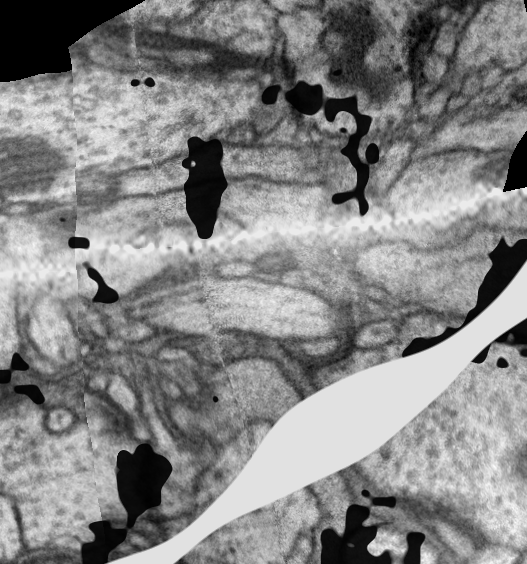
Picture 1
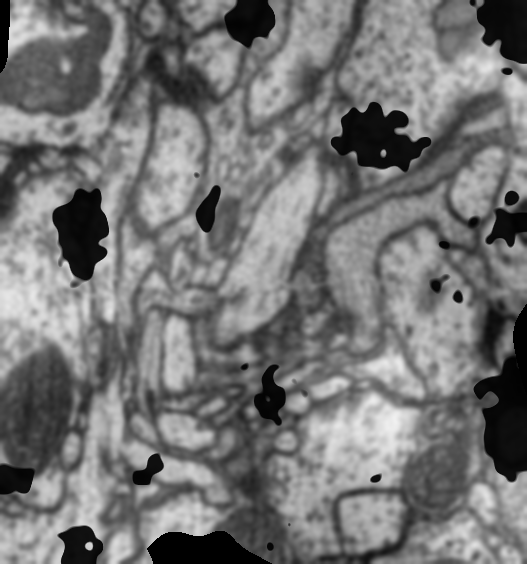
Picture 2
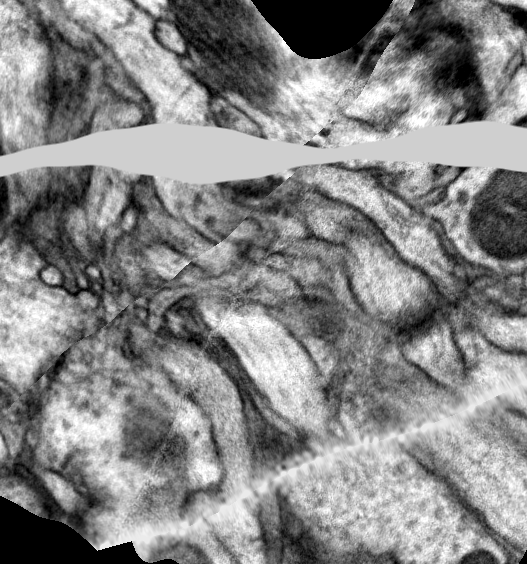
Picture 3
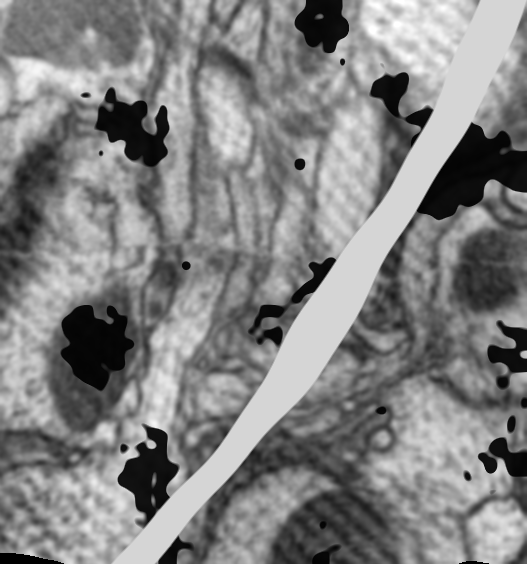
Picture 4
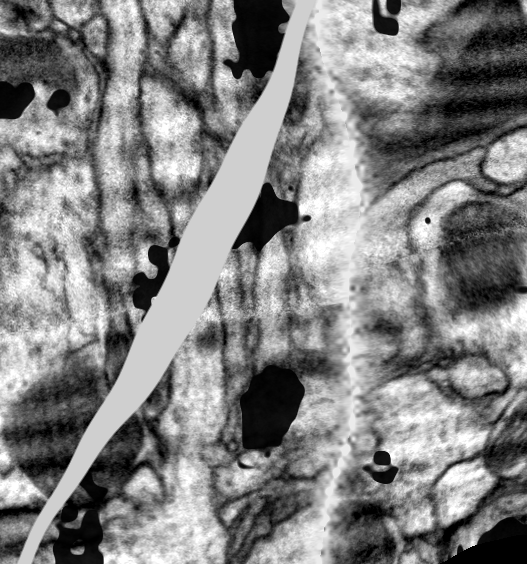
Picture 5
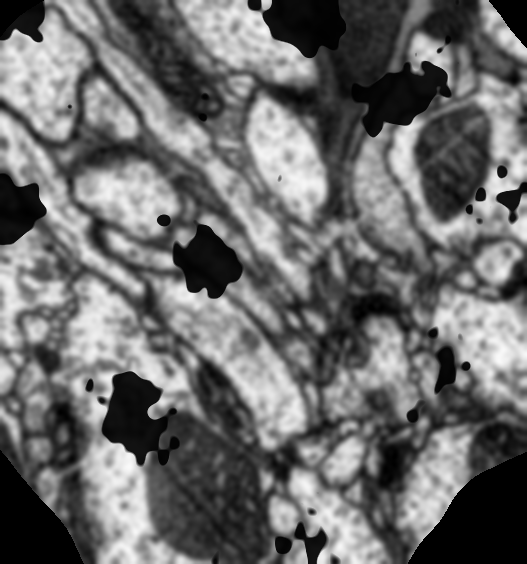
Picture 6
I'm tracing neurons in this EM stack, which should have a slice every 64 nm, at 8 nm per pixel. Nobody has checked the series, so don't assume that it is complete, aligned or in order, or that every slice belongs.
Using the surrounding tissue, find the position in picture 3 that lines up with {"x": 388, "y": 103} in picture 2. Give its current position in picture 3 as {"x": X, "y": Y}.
{"x": 342, "y": 486}

